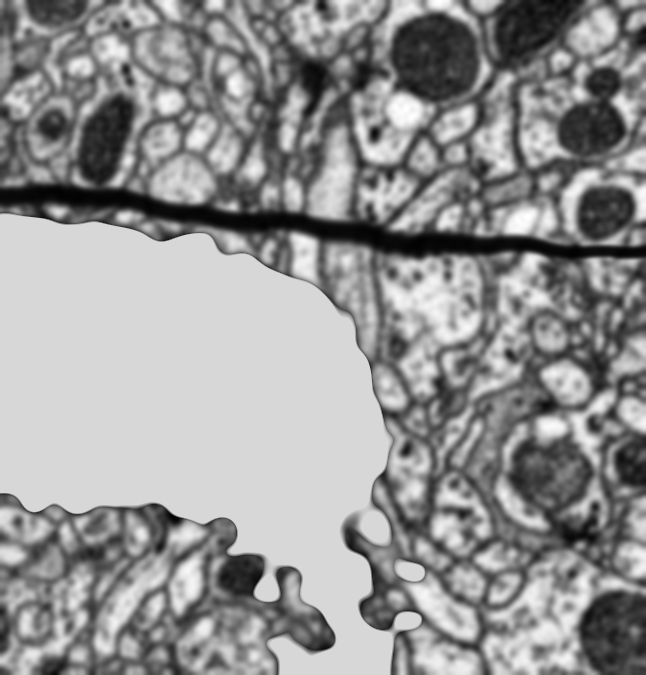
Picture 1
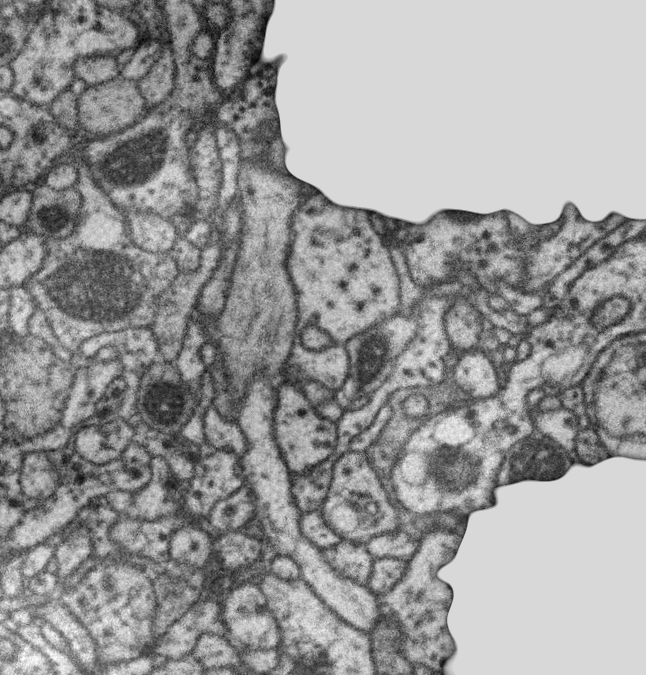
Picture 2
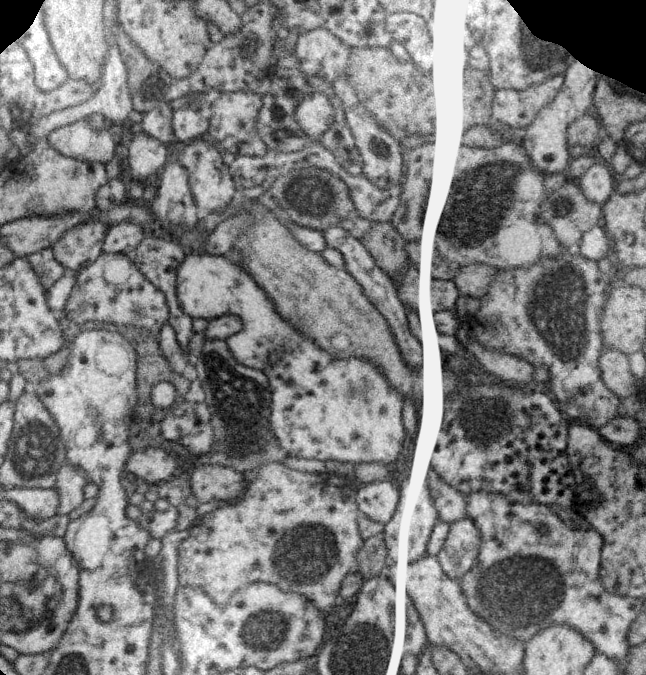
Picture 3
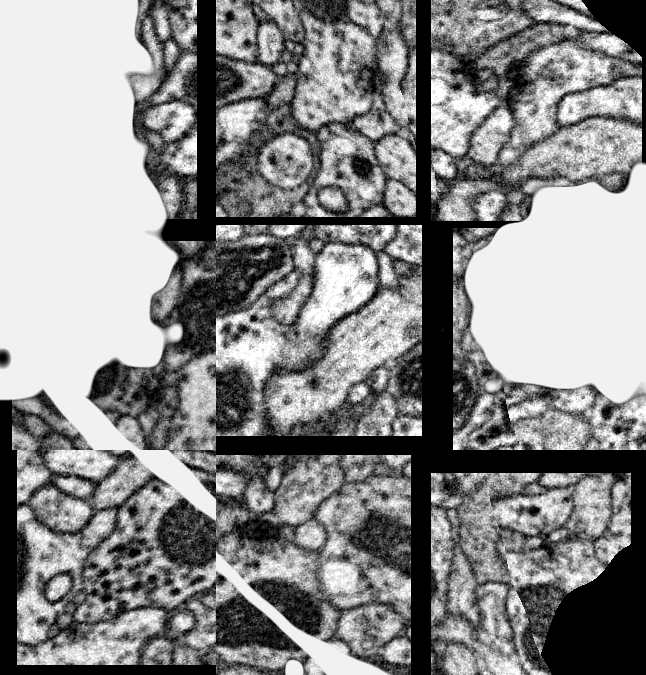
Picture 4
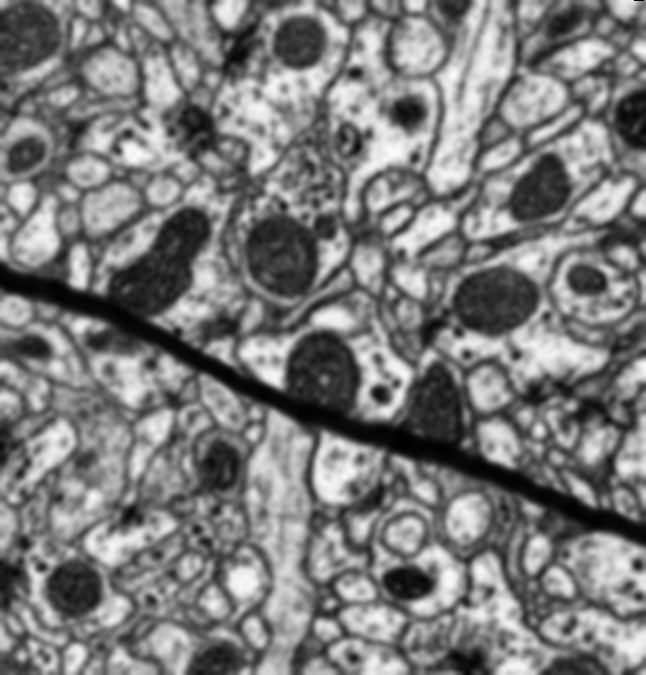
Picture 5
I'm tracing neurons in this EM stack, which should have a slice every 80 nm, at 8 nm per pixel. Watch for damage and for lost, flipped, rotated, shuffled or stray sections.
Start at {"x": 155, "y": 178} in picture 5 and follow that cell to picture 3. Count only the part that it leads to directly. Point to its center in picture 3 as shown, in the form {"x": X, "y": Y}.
{"x": 613, "y": 367}

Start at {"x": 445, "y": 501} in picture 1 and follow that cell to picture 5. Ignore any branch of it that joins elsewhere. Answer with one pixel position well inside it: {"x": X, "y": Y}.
{"x": 433, "y": 582}

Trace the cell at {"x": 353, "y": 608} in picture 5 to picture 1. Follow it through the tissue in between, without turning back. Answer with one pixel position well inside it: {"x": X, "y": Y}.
{"x": 464, "y": 580}

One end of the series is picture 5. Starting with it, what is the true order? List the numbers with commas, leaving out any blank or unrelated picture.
5, 4, 3, 2, 1

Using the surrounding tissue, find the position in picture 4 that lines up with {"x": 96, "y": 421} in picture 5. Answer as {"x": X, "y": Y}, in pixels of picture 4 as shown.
{"x": 476, "y": 530}

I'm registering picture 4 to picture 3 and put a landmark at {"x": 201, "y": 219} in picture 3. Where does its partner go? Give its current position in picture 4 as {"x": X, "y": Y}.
{"x": 415, "y": 269}

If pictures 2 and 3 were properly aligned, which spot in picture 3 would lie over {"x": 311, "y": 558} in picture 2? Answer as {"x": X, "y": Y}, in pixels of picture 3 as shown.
{"x": 100, "y": 222}

